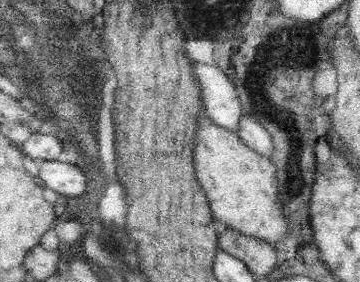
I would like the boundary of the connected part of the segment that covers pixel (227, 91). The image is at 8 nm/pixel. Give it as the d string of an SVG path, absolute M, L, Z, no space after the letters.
M196 62L191 66L200 88L203 114L211 124L236 132L242 108L233 81L217 66Z

